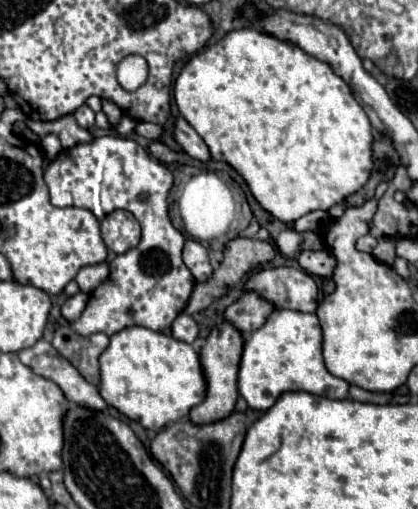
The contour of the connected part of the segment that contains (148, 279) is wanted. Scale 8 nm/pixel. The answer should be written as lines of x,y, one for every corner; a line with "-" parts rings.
99,137
91,143
81,143
75,145
73,149
63,149
55,161
45,171
45,183
51,193
51,203
55,207
83,207
95,213
95,217
101,221
103,215
115,211
115,209
125,209
135,215
143,229
141,243
125,254
118,255
111,261
111,277
107,283
97,287
93,295
89,297
89,303
83,311
83,315
71,323
75,333
87,337
91,333
107,333
109,337
119,333
119,329
127,329
127,325
143,325
151,331
167,331
173,323
173,319
185,309
187,299
193,291
195,279
187,265
181,259
181,249
185,243
185,237
173,227
169,219
169,191
173,187
173,173
159,163
157,159
153,161
151,155
137,145
133,139
121,139
121,137

